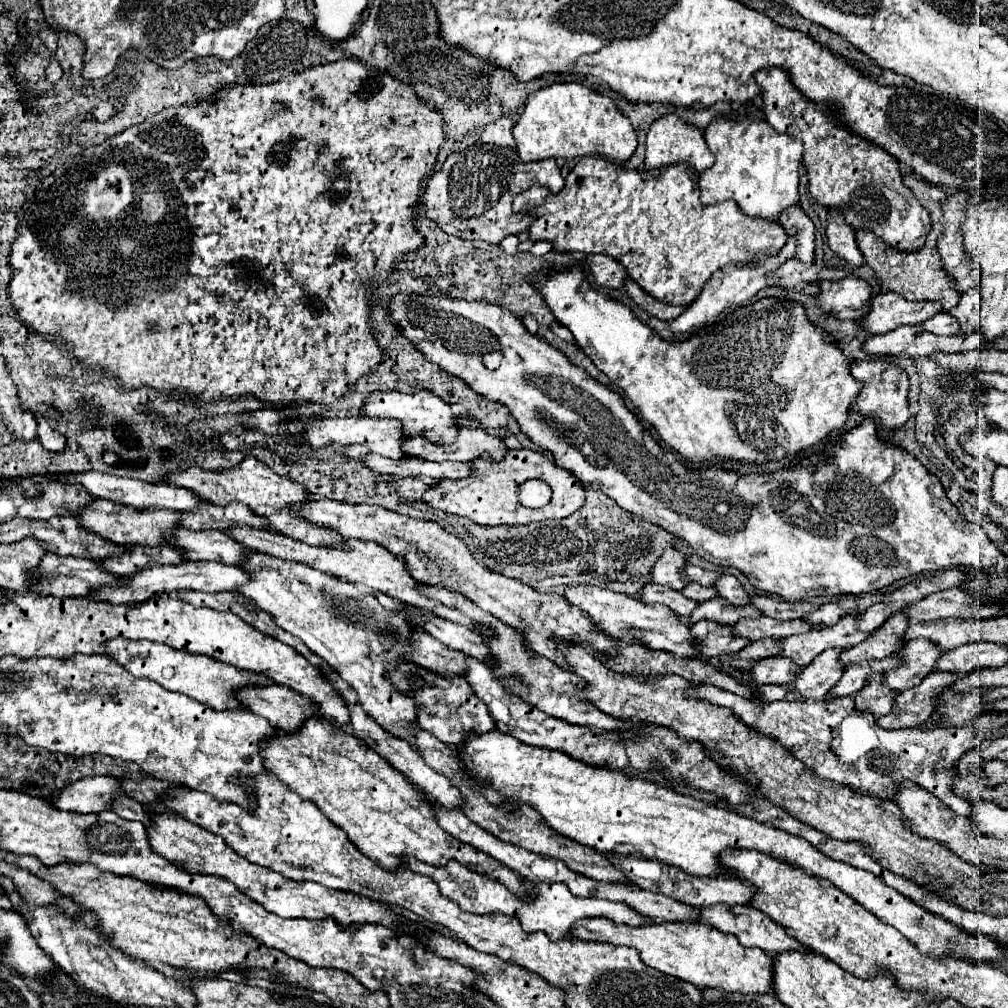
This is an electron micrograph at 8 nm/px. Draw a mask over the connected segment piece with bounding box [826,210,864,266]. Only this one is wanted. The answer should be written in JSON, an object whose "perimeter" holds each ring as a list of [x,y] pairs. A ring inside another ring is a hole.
{"perimeter":[[[830,210],[830,222],[826,226],[826,238],[830,250],[834,250],[840,258],[850,262],[852,266],[862,266],[864,256],[854,240],[854,232],[856,230],[850,228],[848,222],[844,220],[844,214],[840,214],[838,210]]]}

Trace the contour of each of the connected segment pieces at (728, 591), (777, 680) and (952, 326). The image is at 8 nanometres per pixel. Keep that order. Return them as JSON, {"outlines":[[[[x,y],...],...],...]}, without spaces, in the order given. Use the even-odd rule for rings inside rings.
{"outlines":[[[[722,576],[716,584],[716,590],[722,598],[726,598],[730,604],[740,604],[740,606],[746,606],[746,604],[752,604],[752,598],[750,594],[742,588],[742,584],[738,582],[736,576]]],[[[774,656],[774,658],[758,660],[756,666],[752,668],[752,674],[754,674],[754,682],[760,686],[762,684],[790,684],[792,680],[796,680],[800,670],[802,668],[796,668],[792,660],[784,656]]],[[[940,312],[932,320],[926,320],[922,326],[928,328],[930,332],[936,332],[936,334],[956,334],[956,332],[960,332],[960,324],[956,324],[948,312],[944,312],[944,314]]]]}

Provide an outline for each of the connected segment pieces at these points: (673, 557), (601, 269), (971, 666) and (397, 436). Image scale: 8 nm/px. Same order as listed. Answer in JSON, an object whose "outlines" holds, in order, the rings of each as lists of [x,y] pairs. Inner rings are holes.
{"outlines":[[[[668,548],[654,566],[652,582],[660,586],[670,586],[674,590],[682,590],[684,586],[690,584],[688,576],[684,576],[684,566],[686,566],[684,554],[678,552],[676,548]]],[[[590,254],[586,256],[586,262],[592,266],[592,276],[598,286],[602,288],[622,288],[624,280],[628,280],[628,270],[618,264],[618,260],[612,260],[604,254]]],[[[978,642],[958,646],[942,654],[936,664],[936,670],[942,672],[972,672],[976,668],[1000,668],[1006,664],[1006,648],[1000,644]]],[[[362,416],[362,418],[324,418],[324,420],[310,418],[310,420],[306,420],[306,424],[308,424],[306,442],[312,444],[314,448],[330,446],[332,450],[338,450],[338,448],[344,448],[350,444],[362,444],[370,452],[380,454],[380,456],[388,456],[388,458],[408,458],[410,456],[402,450],[402,442],[404,442],[406,434],[400,428],[400,420],[372,420],[368,416]]]]}

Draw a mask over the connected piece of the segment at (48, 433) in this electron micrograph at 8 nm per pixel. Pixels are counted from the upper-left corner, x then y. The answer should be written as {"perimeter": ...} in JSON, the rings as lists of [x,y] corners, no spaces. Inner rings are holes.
{"perimeter":[[[36,414],[36,416],[38,416],[36,420],[38,420],[38,440],[40,440],[40,444],[44,448],[52,450],[52,452],[62,452],[64,446],[66,446],[66,436],[60,434],[58,430],[54,430],[42,414]]]}

